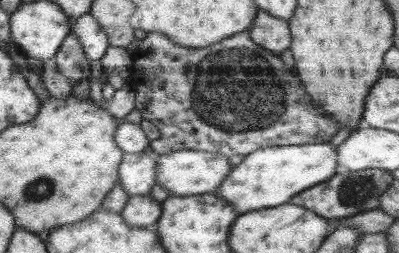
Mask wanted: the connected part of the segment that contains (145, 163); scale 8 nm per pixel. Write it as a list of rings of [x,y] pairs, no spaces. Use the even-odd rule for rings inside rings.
[[[158,153],[124,154],[118,166],[118,182],[128,198],[150,193],[156,186],[156,168],[158,168]]]

